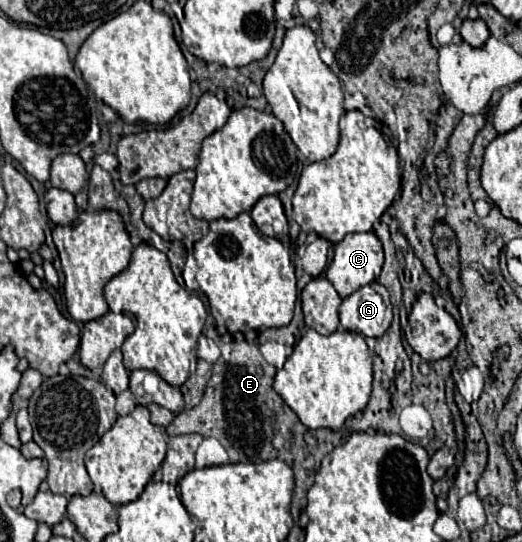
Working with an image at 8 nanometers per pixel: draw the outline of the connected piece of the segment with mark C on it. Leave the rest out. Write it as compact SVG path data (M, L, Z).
M368 231L368 233L350 233L334 247L334 257L332 257L332 263L326 271L326 277L334 285L334 289L338 291L340 297L348 297L358 287L364 287L364 285L372 283L380 275L382 263L384 263L382 243L378 241L378 237L372 231Z

